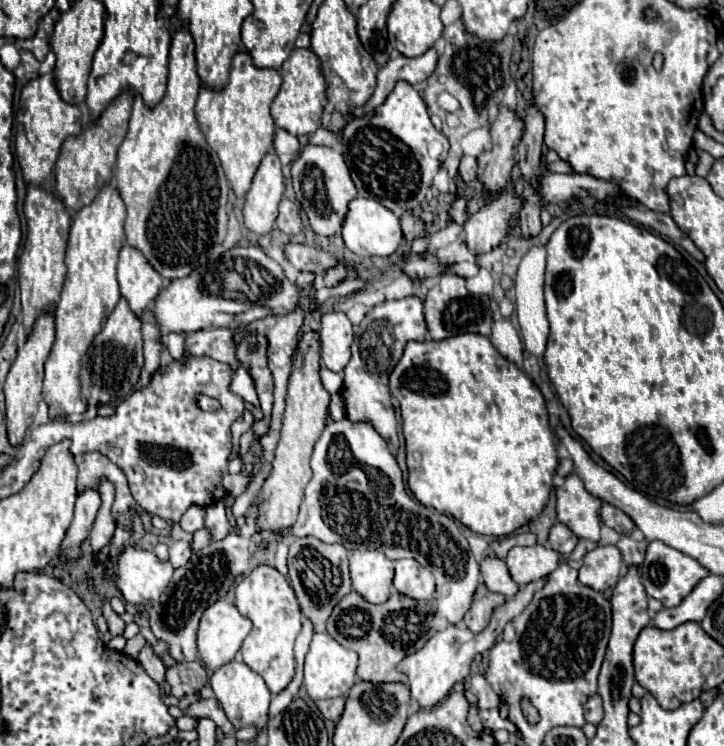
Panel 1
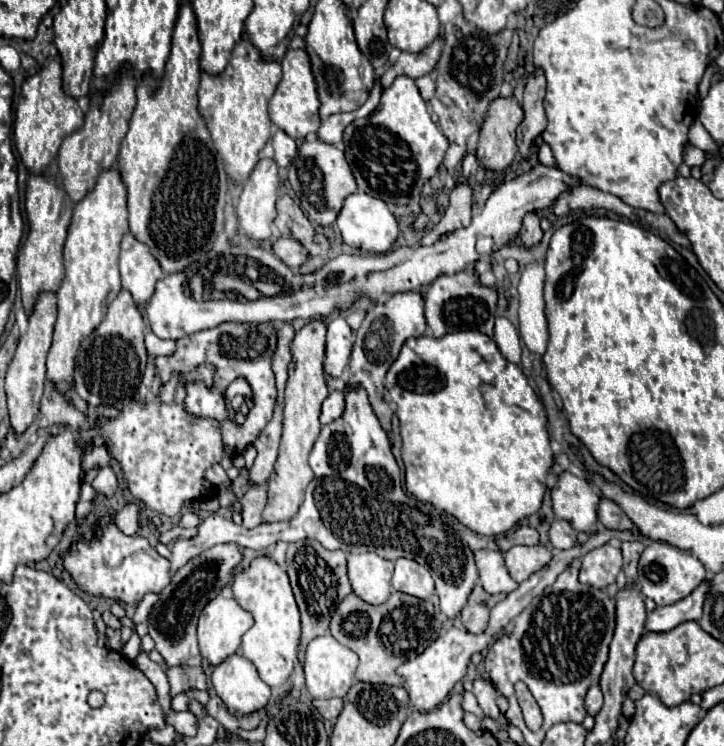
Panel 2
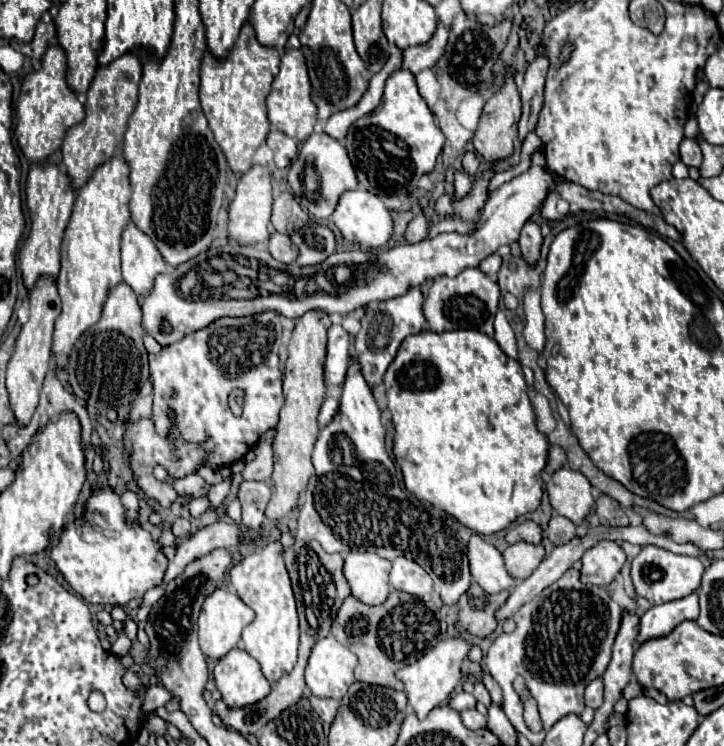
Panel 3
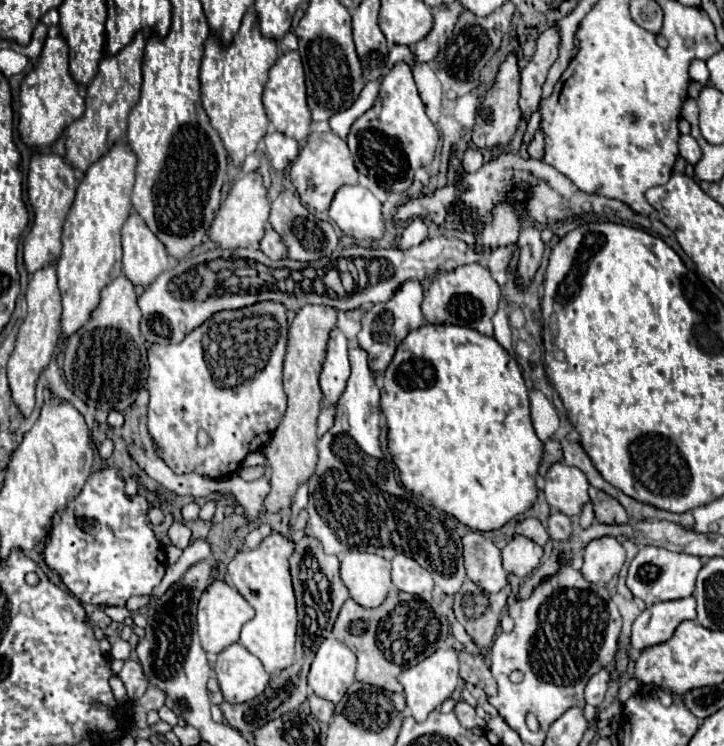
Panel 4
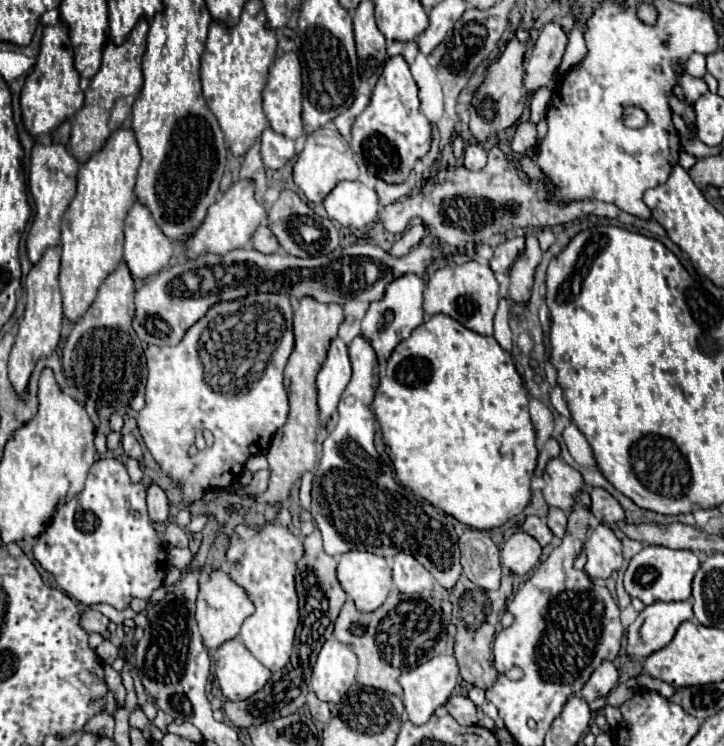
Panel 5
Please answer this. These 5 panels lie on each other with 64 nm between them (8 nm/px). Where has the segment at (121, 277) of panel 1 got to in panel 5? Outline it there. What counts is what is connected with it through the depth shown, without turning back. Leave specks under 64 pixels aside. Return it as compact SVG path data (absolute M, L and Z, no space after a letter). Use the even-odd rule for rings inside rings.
M134 200L126 216L124 236L124 260L134 278L154 276L168 264L174 252L172 240L158 228L150 210L138 200Z

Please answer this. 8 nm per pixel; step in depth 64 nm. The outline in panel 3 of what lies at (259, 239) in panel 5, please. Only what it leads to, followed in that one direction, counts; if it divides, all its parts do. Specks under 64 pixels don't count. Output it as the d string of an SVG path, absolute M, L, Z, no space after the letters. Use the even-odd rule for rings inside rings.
M272 232L270 240L266 244L266 250L272 254L274 260L284 262L284 264L290 264L290 262L296 260L296 248L292 248L292 242L284 234Z

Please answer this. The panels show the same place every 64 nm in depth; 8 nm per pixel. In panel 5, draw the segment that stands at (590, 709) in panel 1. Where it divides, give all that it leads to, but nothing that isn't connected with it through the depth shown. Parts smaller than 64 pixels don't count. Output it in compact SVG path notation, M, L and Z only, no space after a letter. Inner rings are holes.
M604 660L590 676L582 688L582 696L592 702L598 696L608 696L608 692L618 684L618 670L610 660Z

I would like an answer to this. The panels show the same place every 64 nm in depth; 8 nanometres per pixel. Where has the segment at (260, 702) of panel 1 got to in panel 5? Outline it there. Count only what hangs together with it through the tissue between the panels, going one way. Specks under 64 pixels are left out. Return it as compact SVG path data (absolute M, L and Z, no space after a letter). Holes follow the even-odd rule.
M238 638L214 650L214 670L226 700L246 700L270 678L270 670L260 664Z

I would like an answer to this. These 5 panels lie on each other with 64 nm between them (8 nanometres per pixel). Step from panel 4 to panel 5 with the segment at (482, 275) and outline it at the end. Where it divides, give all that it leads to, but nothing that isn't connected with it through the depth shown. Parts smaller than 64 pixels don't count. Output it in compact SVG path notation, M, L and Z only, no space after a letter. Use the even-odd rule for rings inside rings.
M476 260L458 264L458 266L444 266L438 268L424 290L424 312L428 316L434 316L438 312L448 314L460 324L464 324L468 330L492 336L492 320L498 310L500 302L500 286L496 282L496 276L488 264L480 264Z

